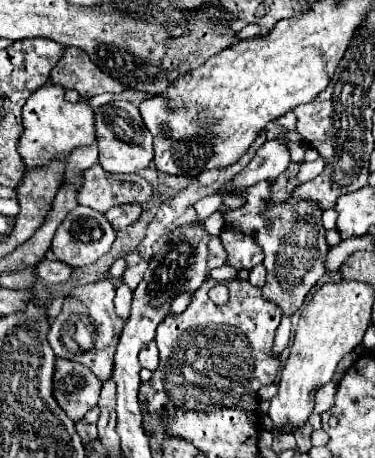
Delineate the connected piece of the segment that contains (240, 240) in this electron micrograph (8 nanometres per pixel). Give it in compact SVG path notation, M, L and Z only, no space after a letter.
M232 228L222 230L222 244L228 252L228 264L236 270L250 270L256 264L263 262L264 253L262 248L242 232L236 232Z

